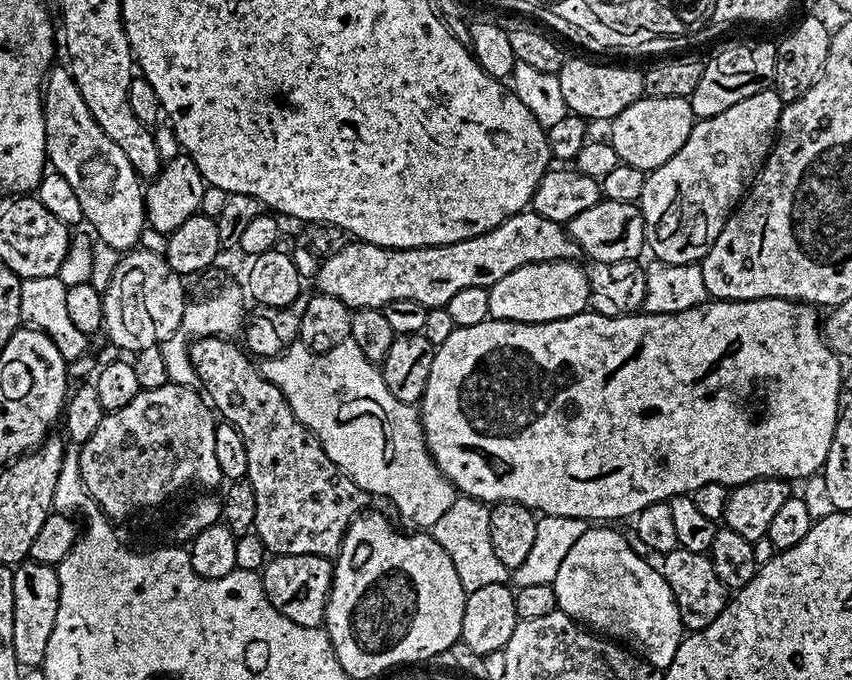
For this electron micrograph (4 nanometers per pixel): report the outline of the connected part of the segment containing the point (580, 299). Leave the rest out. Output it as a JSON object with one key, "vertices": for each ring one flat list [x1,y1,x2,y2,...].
{"vertices":[[555,260,541,264,527,264,514,274,506,274,502,282,494,282,490,294,489,317,493,320,513,320,523,324,541,324,551,320,565,320,589,307,590,280,571,260]]}

